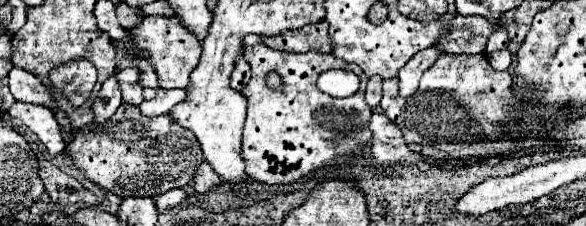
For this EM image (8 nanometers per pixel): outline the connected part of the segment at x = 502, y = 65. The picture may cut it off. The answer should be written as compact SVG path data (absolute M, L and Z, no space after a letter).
M507 49L495 51L495 53L489 55L489 63L491 63L491 67L497 69L497 71L507 71L509 65L511 65L511 53L509 53Z

